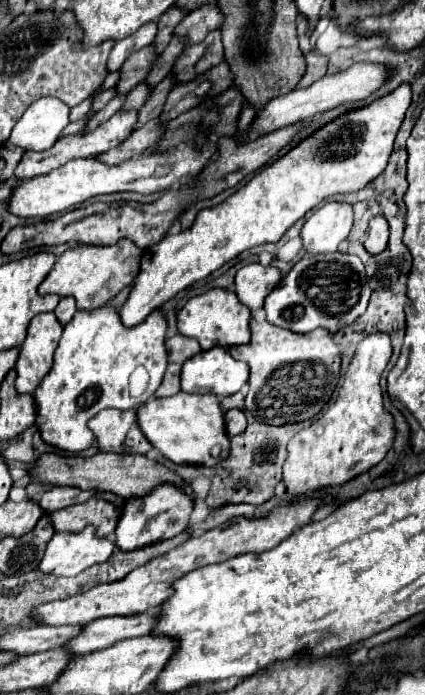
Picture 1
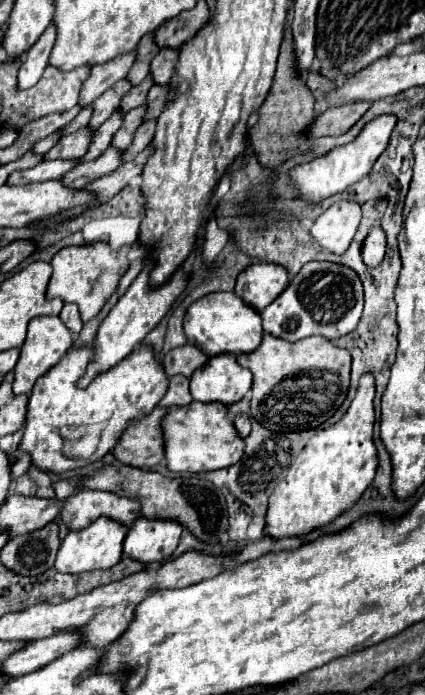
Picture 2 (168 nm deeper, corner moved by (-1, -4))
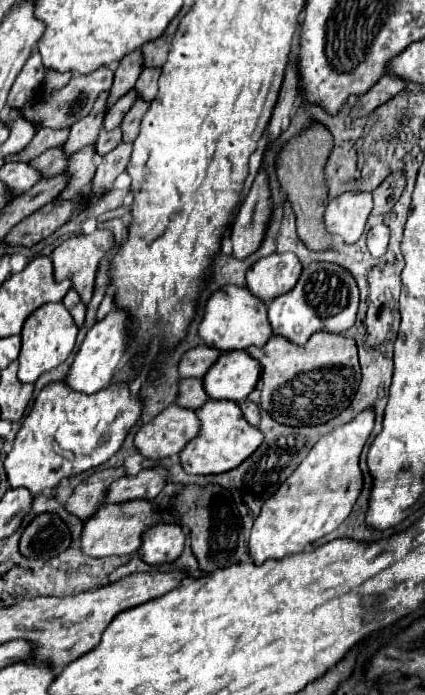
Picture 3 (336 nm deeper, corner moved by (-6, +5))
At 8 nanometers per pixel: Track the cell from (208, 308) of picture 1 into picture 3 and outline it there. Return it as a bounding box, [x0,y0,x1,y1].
[199,285,271,351]

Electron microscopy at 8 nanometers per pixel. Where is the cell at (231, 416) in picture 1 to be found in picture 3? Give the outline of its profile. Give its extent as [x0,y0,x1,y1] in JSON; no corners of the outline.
[239,399,261,425]

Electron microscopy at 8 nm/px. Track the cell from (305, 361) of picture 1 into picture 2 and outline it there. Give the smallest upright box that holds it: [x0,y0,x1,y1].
[236,334,350,432]

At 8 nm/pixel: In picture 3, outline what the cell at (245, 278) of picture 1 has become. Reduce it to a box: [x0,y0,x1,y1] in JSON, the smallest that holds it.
[247,253,303,303]

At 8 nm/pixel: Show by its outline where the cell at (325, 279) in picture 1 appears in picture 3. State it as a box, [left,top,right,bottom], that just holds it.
[269,263,359,345]

